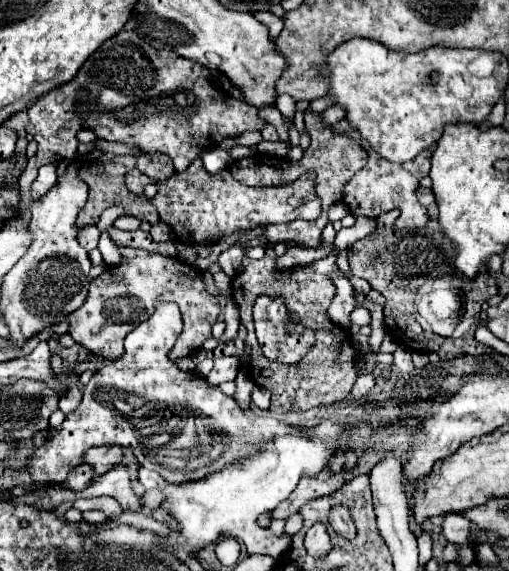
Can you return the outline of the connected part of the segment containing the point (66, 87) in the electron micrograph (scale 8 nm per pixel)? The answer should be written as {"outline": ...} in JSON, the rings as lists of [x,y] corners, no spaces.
{"outline":[[[120,31],[112,39],[104,41],[98,51],[94,51],[86,59],[74,79],[36,99],[36,103],[28,109],[28,119],[30,121],[26,125],[26,131],[38,143],[38,151],[28,160],[26,171],[20,177],[20,217],[24,217],[26,223],[30,221],[32,205],[30,185],[36,179],[38,169],[49,163],[56,163],[58,158],[72,160],[79,145],[77,133],[84,127],[96,131],[98,139],[104,141],[138,145],[144,153],[166,153],[174,161],[176,171],[184,171],[192,163],[192,159],[202,153],[202,149],[214,149],[224,137],[238,137],[244,131],[260,131],[266,125],[266,121],[258,117],[256,107],[234,101],[234,97],[230,95],[224,97],[224,91],[214,85],[214,79],[204,65],[182,59],[180,55],[174,55],[170,51],[154,49],[134,31]]]}

